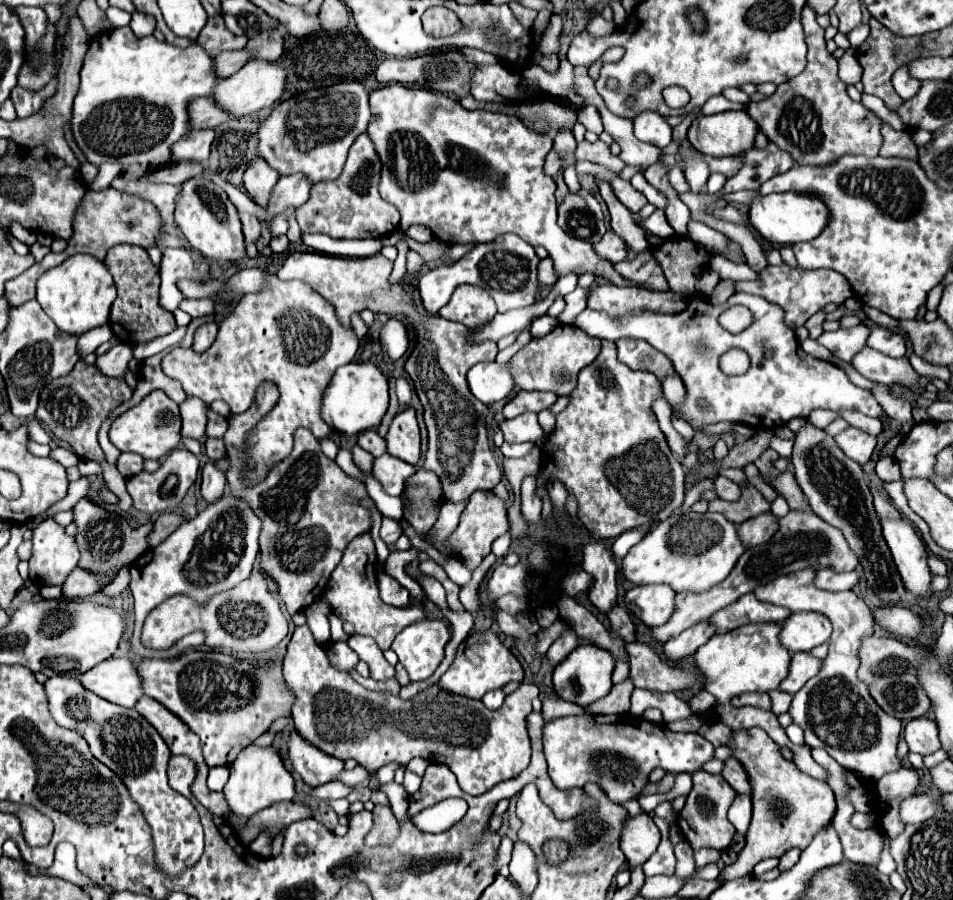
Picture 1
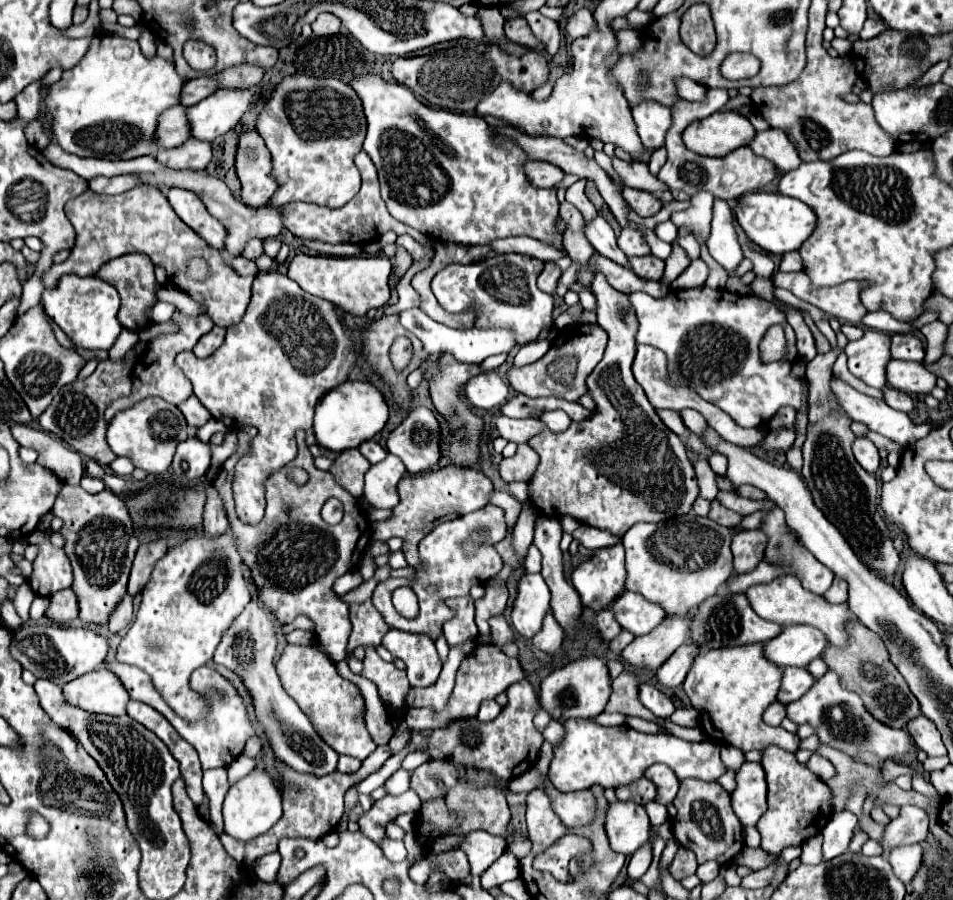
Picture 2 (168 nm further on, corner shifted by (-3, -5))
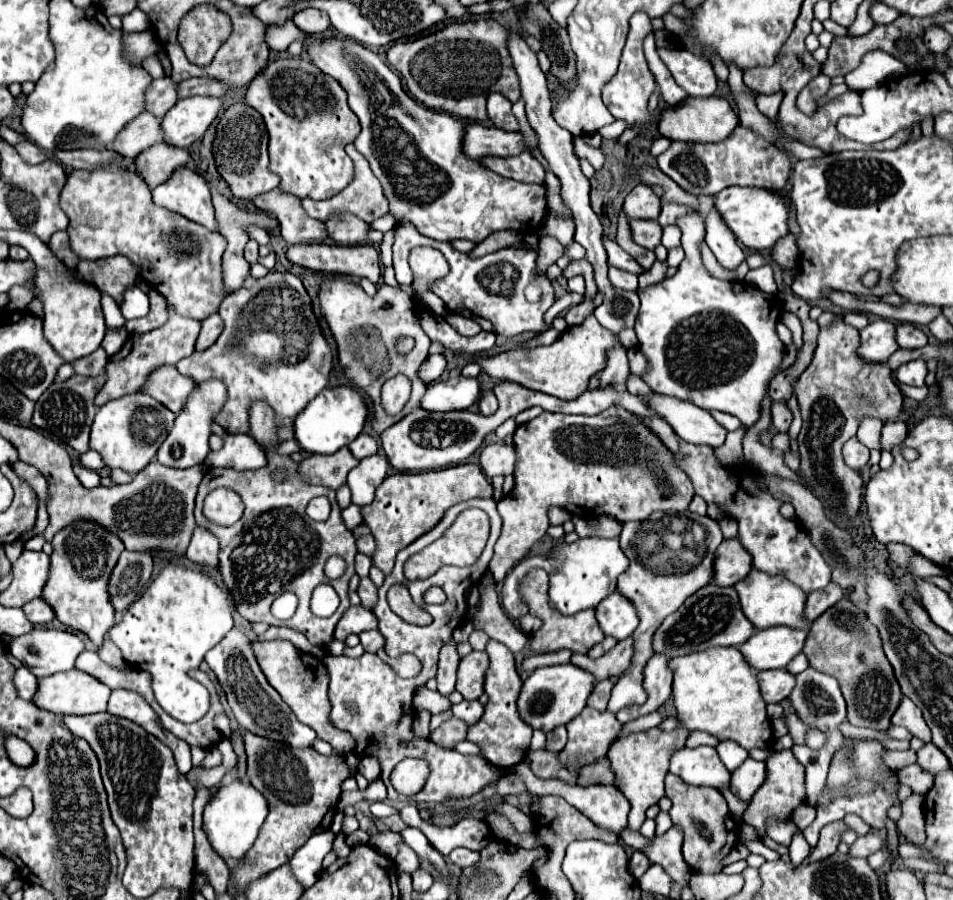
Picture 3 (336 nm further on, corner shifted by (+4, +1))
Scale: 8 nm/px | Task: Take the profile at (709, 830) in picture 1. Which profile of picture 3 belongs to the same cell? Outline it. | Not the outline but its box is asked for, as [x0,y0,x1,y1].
[665,774,737,874]

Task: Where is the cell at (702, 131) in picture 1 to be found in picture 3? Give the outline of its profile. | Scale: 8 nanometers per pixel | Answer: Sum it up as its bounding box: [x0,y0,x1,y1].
[659,96,739,142]

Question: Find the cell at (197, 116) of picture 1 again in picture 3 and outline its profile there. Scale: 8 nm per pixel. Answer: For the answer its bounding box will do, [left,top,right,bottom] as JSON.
[113,114,163,158]

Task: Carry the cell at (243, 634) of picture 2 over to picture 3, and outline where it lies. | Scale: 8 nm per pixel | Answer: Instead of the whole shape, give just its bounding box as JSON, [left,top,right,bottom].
[205,628,317,748]

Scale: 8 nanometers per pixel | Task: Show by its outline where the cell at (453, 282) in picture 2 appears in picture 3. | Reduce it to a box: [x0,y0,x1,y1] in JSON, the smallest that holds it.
[393,222,555,338]

